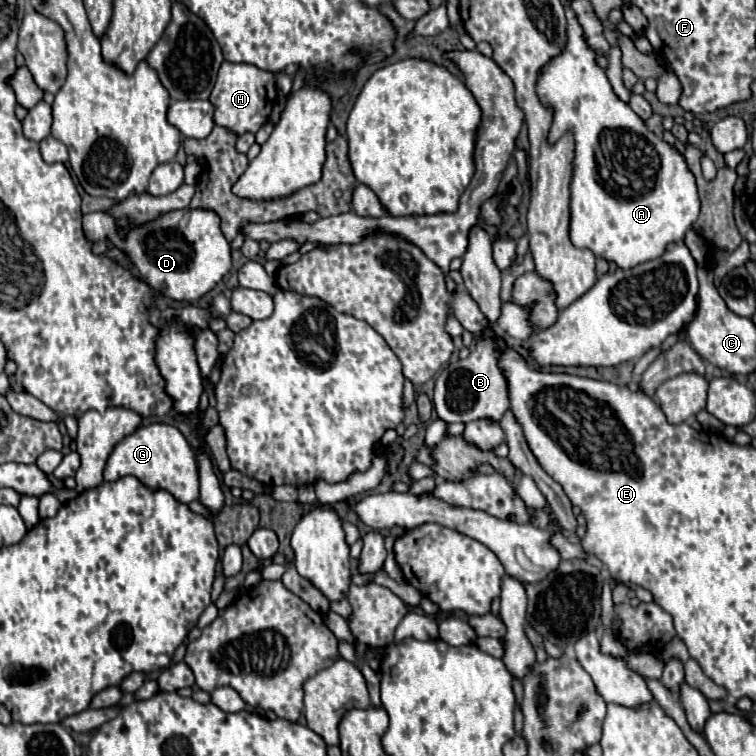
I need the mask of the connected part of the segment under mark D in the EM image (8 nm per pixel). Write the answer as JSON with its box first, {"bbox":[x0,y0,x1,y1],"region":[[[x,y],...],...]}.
{"bbox":[84,209,232,301],"region":[[[180,209],[170,211],[156,221],[136,227],[126,239],[118,237],[114,219],[108,213],[84,215],[84,233],[90,241],[110,239],[116,247],[124,249],[138,273],[164,297],[172,301],[198,301],[204,297],[232,267],[230,243],[220,231],[218,215],[202,209]]]}

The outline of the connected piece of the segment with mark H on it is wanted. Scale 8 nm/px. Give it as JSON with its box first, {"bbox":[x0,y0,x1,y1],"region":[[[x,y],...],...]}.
{"bbox":[210,61,276,135],"region":[[[224,61],[218,71],[218,79],[212,89],[210,101],[216,107],[216,113],[214,113],[216,125],[232,129],[236,135],[242,135],[248,131],[256,133],[262,125],[269,122],[274,101],[276,101],[274,75],[270,71],[262,71],[254,65]]]}

